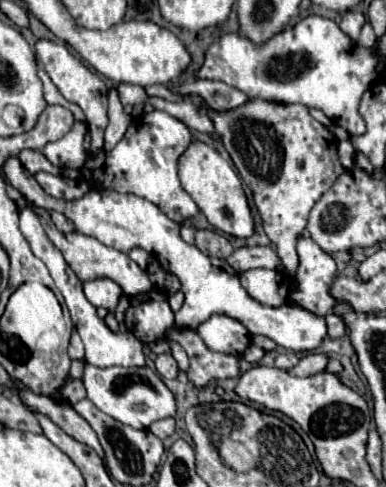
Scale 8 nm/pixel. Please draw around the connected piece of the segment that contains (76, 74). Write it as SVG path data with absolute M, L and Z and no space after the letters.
M42 39L36 43L36 57L38 61L42 63L44 71L50 75L52 83L58 87L58 91L70 101L70 103L76 103L80 105L80 109L84 111L86 115L86 125L88 125L88 131L90 131L90 137L92 137L92 147L90 147L90 153L96 155L100 149L102 149L102 137L104 137L104 129L108 125L108 89L104 85L104 81L94 73L90 71L88 67L82 65L80 59L76 59L68 49L66 45L62 43L56 43L56 41L48 41L48 39Z

